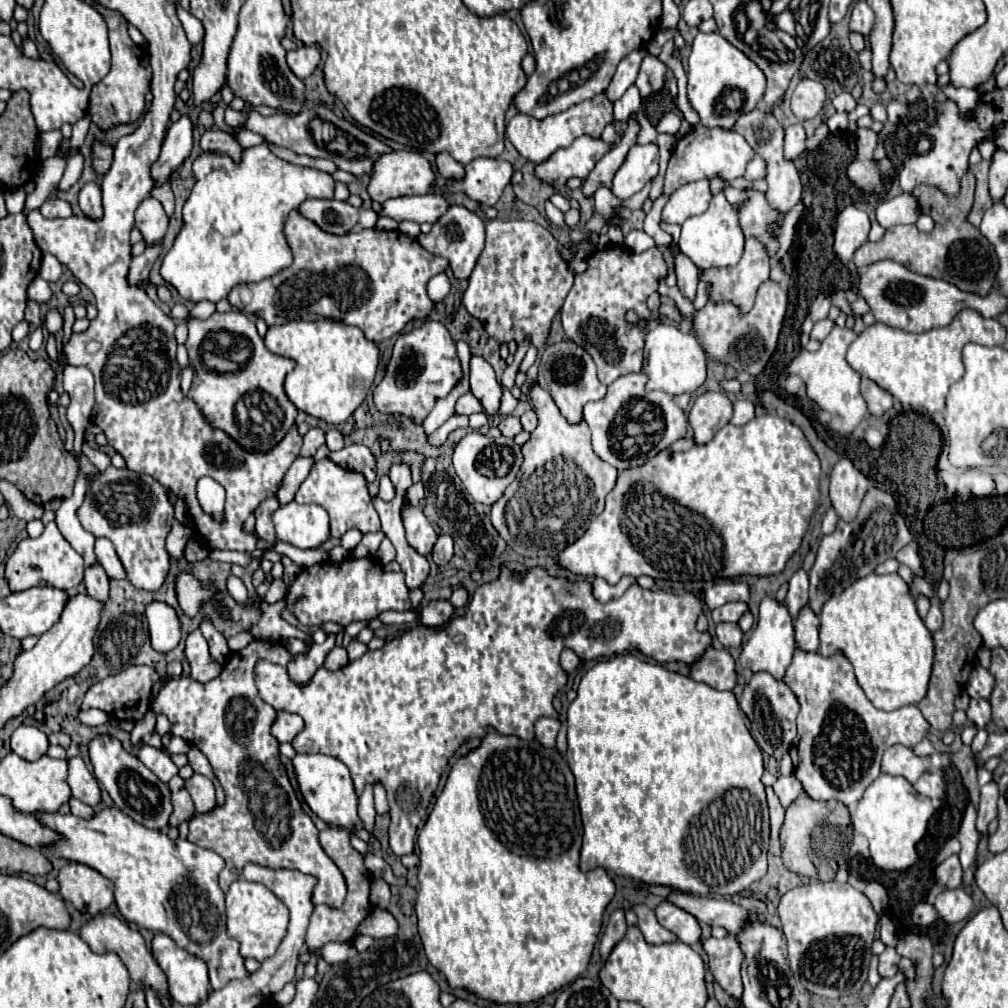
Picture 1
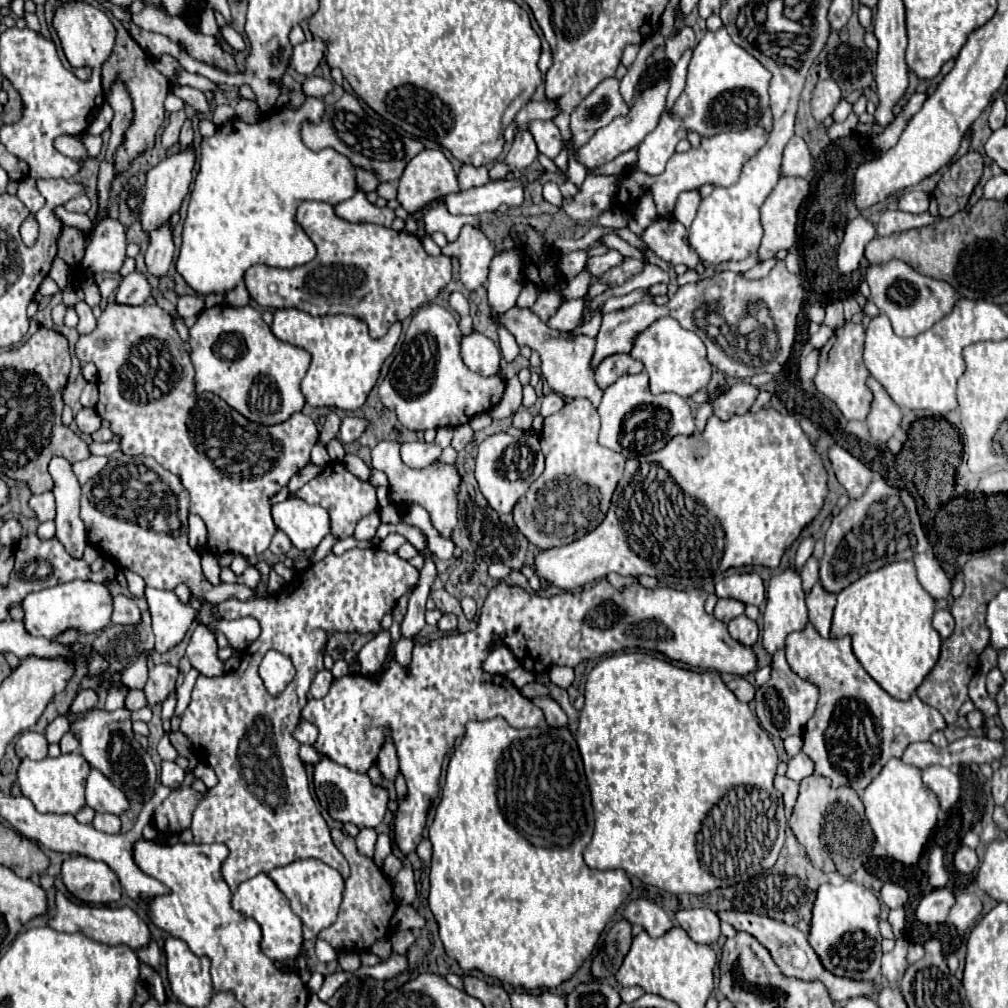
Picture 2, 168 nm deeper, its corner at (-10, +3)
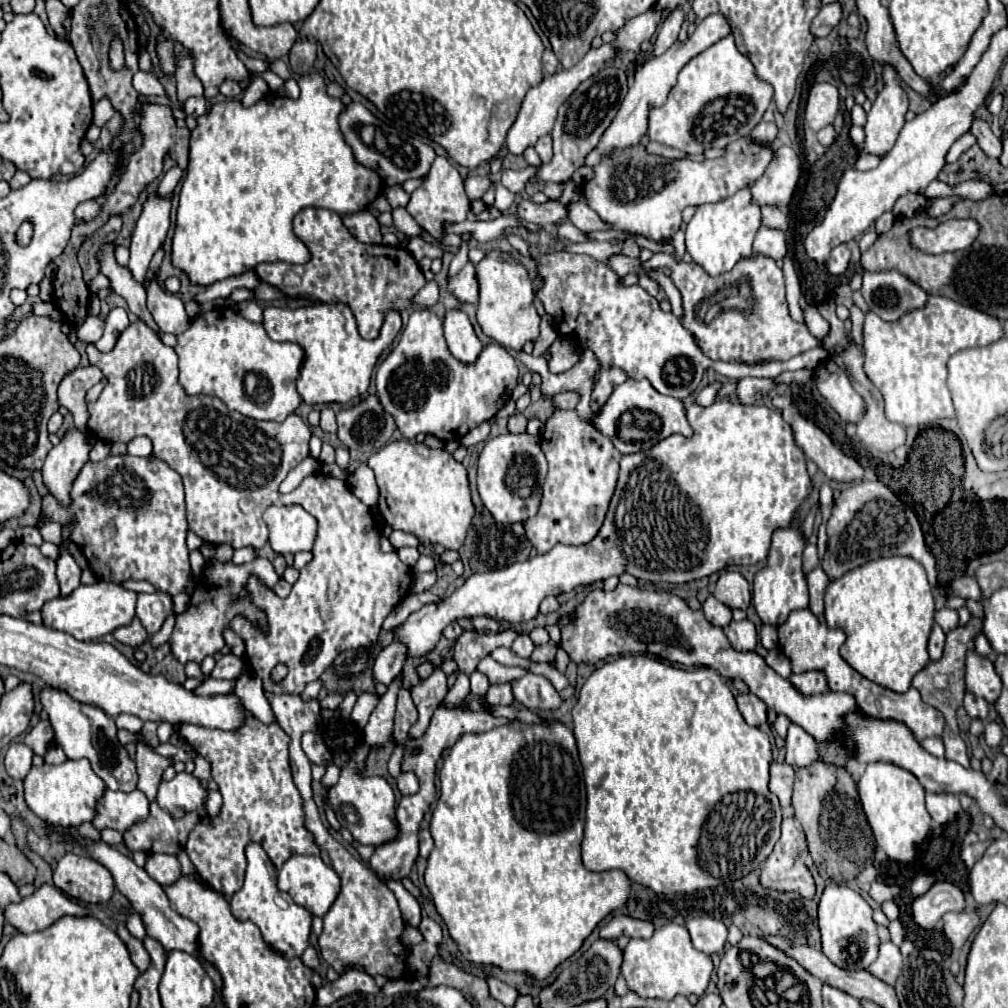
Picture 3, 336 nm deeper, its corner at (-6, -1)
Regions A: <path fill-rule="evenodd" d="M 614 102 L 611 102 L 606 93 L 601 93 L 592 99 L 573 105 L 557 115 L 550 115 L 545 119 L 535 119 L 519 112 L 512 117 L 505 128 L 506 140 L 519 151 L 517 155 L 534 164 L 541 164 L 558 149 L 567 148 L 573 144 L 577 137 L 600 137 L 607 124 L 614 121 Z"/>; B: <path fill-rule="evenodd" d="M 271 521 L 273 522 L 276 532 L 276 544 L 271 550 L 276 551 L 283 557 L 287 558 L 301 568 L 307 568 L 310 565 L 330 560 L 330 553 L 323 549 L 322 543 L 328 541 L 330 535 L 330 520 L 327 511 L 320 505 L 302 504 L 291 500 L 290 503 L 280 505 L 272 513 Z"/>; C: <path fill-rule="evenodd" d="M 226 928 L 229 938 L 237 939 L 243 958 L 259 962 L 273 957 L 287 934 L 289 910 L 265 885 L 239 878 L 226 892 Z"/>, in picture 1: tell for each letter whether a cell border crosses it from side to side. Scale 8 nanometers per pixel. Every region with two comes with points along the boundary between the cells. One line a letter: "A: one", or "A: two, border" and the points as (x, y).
A: one
B: two, border (277, 540), (285, 540), (299, 548), (320, 546)
C: one

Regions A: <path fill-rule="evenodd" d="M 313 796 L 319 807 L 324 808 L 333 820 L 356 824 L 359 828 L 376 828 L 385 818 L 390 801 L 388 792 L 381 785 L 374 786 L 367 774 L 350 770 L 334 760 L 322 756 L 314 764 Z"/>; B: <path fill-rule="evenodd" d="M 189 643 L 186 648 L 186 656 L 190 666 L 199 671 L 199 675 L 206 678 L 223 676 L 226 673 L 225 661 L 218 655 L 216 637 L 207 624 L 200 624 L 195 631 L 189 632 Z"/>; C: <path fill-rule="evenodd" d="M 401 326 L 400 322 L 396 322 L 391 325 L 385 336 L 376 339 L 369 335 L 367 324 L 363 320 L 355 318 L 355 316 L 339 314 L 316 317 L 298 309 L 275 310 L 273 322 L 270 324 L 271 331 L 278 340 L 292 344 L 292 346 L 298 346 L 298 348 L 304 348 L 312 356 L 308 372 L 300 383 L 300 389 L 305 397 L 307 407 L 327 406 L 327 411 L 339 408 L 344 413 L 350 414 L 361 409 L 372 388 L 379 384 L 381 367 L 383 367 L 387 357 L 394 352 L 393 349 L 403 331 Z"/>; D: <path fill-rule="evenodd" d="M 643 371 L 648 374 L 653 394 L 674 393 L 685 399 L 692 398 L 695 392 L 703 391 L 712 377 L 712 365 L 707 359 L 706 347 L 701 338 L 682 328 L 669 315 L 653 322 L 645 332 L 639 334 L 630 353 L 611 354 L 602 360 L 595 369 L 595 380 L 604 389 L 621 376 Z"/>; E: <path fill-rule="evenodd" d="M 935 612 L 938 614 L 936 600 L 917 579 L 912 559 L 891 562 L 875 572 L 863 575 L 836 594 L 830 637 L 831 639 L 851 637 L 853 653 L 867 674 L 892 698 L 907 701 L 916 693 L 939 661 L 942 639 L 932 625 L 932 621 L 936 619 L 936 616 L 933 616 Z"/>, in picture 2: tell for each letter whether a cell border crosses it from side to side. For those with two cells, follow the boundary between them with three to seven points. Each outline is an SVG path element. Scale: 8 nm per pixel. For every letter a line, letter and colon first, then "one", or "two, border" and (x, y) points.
A: one
B: one
C: one
D: two, border (630, 352), (643, 364), (644, 371)
E: one

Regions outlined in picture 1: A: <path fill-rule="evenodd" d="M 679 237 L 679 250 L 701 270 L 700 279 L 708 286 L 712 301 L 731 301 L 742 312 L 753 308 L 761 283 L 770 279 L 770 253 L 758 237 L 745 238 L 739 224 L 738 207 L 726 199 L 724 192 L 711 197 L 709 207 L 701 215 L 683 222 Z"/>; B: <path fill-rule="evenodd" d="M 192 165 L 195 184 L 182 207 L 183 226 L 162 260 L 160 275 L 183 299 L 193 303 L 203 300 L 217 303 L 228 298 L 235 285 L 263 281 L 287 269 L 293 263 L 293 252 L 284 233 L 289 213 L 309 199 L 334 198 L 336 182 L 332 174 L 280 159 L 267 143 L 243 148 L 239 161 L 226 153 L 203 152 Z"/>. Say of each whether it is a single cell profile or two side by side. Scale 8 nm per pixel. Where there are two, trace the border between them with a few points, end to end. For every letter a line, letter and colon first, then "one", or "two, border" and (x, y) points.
A: two, border (746, 238), (740, 258), (734, 265), (710, 267), (701, 271)
B: one

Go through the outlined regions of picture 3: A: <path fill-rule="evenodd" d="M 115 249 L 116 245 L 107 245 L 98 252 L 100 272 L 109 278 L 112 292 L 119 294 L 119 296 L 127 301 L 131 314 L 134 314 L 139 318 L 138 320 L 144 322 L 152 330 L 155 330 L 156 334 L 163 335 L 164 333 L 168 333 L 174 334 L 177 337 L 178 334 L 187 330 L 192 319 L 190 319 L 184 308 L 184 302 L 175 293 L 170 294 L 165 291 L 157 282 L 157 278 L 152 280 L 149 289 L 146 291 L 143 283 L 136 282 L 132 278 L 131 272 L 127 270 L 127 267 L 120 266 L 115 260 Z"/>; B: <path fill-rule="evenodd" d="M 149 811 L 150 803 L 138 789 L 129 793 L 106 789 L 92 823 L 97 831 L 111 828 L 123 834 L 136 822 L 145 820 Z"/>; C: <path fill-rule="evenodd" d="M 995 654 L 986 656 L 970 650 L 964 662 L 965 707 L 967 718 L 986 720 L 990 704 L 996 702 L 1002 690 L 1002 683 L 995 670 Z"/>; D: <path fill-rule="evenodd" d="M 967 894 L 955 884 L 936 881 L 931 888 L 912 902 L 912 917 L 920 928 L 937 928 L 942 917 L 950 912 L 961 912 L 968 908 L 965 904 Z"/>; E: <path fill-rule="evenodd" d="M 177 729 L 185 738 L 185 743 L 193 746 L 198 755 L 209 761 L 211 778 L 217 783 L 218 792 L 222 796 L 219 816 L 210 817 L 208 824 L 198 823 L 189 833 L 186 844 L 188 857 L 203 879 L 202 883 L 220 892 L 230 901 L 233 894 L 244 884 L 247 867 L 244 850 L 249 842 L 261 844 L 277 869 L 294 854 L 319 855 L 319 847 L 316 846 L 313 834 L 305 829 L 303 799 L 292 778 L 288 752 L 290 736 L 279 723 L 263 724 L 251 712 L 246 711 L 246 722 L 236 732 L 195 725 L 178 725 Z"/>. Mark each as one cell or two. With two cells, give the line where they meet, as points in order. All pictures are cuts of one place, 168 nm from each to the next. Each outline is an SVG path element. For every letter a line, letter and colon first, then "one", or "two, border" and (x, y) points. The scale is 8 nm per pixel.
A: two, border (146, 291), (146, 307), (163, 333)
B: one
C: two, border (966, 692), (970, 691), (975, 696), (982, 697), (988, 705)
D: one
E: one

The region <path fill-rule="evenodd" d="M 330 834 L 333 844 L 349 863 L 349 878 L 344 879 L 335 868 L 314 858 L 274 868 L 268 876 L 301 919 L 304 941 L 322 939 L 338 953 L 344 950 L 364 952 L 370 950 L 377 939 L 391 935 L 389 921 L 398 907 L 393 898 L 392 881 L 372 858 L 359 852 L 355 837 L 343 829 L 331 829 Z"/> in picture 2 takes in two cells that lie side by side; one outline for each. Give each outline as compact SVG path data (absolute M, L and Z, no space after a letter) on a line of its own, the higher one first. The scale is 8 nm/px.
M331 829L333 844L349 863L349 878L344 879L344 890L339 906L337 919L331 926L321 930L318 939L327 941L336 951L364 952L371 949L377 939L389 937L390 918L398 907L393 898L392 881L389 880L381 867L376 866L372 858L359 852L355 837L349 836L342 829Z
M309 858L274 868L268 876L287 897L293 912L301 919L304 941L318 939L319 932L331 926L331 923L337 919L345 884L341 873L335 868Z

